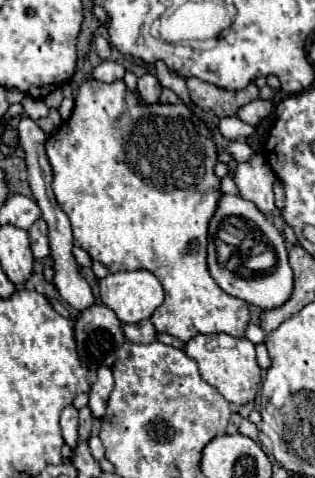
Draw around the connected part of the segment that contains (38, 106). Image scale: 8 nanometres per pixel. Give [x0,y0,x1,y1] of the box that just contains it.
[21,97,49,119]

